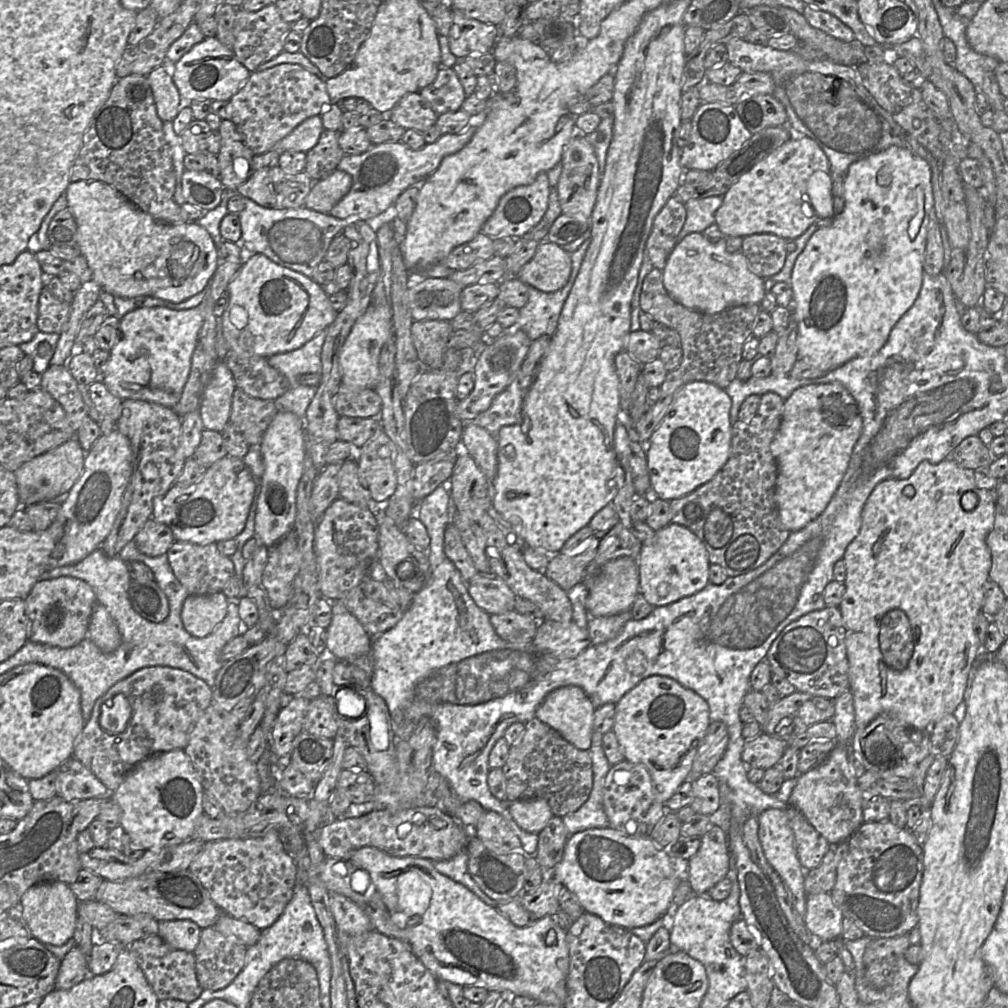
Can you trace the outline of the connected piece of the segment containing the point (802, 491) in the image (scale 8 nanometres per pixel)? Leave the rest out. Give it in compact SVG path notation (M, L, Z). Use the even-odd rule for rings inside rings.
M839 382L801 386L784 401L781 424L771 443L771 452L777 464L775 503L786 529L791 532L801 530L825 510L846 473L862 428L858 404Z

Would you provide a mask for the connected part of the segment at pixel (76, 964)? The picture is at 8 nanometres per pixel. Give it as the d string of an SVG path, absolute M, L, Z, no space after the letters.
M75 945L61 961L58 975L55 982L55 989L56 990L70 989L73 986L85 980L89 976L98 976L98 975L90 974L88 969L88 958L81 952L78 946Z

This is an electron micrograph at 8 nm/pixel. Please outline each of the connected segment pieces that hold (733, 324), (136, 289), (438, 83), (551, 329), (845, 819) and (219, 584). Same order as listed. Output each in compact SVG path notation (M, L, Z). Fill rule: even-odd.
M653 268L645 277L640 294L641 310L651 319L676 330L681 338L683 358L674 371L668 372L660 386L658 401L648 407L646 413L630 428L630 441L642 443L645 447L652 433L659 427L669 410L674 396L685 384L692 381L706 381L725 389L735 378L742 350L746 341L753 336L754 320L760 312L760 304L746 304L731 307L715 315L690 310L676 302L663 285L662 271Z
M98 180L70 182L65 193L77 224L77 247L102 291L114 297L152 296L180 303L211 283L219 265L219 248L202 226L159 222Z
M441 67L434 82L419 93L437 115L460 110L467 98L453 68Z
M591 238L570 254L572 271L567 284L563 288L556 292L547 293L529 286L528 302L519 309L519 318L514 324L514 328L524 331L532 341L543 335L554 335L562 308L573 287L590 244Z
M836 744L825 761L799 774L788 803L797 808L831 845L847 840L864 822L863 790L848 762L849 753L850 744Z
M175 541L166 554L172 571L190 595L222 592L228 580L236 576L232 559L219 552L217 543L199 545Z

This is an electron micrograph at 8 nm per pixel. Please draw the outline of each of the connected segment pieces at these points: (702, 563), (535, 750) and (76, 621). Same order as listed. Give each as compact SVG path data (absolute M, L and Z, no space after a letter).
M670 523L656 531L653 542L641 548L638 565L639 593L653 607L691 596L709 584L709 555L703 542L687 527Z
M537 718L525 723L522 738L510 746L507 760L501 769L505 777L508 803L522 799L543 799L549 804L554 816L558 817L578 810L589 798L593 786L589 750L576 748Z
M69 576L39 580L25 600L29 640L59 648L71 648L87 637L90 618L97 603L92 587Z

